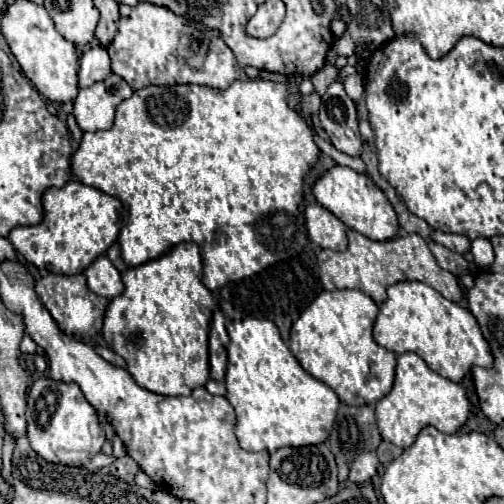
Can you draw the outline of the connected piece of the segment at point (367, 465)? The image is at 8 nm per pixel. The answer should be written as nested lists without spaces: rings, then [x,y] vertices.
[[[362,453],[362,455],[358,455],[354,459],[354,463],[352,463],[352,467],[350,467],[348,481],[354,481],[354,483],[370,481],[376,475],[376,465],[378,465],[376,453]]]

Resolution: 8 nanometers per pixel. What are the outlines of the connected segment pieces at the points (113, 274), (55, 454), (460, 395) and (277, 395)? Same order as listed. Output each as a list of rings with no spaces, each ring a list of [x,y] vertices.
[[[100,255],[98,259],[94,259],[94,263],[84,271],[84,275],[88,279],[88,287],[96,295],[114,299],[116,295],[120,295],[124,291],[124,285],[120,281],[120,273],[110,263],[110,259],[106,255]]]
[[[38,379],[28,391],[28,439],[30,447],[46,461],[80,467],[100,453],[106,435],[94,407],[86,401],[76,383]]]
[[[416,353],[398,355],[392,391],[376,403],[376,421],[382,439],[402,449],[408,449],[416,441],[416,435],[428,425],[442,433],[454,435],[466,423],[468,413],[470,403],[466,391],[458,383],[452,383],[434,373]]]
[[[242,319],[238,323],[228,325],[228,371],[226,371],[226,399],[236,411],[236,437],[240,447],[246,451],[278,451],[282,447],[306,447],[328,441],[332,433],[332,423],[336,419],[336,411],[340,401],[336,393],[324,385],[322,381],[308,375],[290,349],[284,345],[278,327],[268,319]]]

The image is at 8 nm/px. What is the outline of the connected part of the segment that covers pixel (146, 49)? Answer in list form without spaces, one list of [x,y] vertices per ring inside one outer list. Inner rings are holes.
[[[120,3],[120,25],[114,41],[108,47],[108,55],[112,59],[112,73],[120,75],[134,91],[148,85],[178,85],[178,83],[196,83],[208,85],[214,89],[228,89],[232,81],[246,79],[246,73],[238,67],[232,51],[220,39],[218,31],[206,29],[196,23],[188,23],[184,17],[174,15],[166,7],[158,7],[152,3],[138,3],[136,7]],[[190,57],[200,57],[200,63]]]

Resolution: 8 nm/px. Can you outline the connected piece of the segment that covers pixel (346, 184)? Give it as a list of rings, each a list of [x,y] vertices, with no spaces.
[[[336,165],[318,179],[312,193],[316,201],[328,211],[332,211],[348,229],[354,229],[372,241],[388,241],[398,235],[400,227],[394,207],[390,205],[384,191],[378,185],[374,185],[374,181],[364,173],[356,173],[350,167]]]

